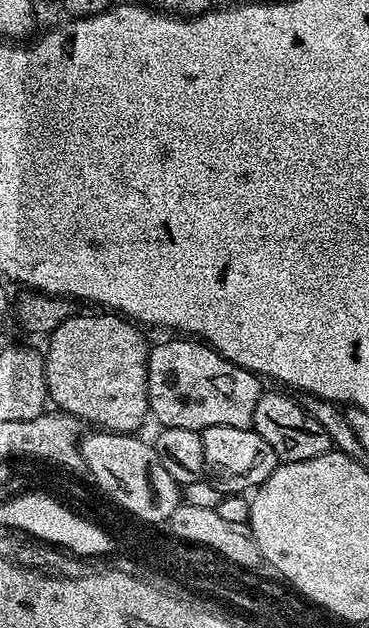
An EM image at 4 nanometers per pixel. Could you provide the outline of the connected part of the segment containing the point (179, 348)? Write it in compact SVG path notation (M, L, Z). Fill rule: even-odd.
M177 339L181 341L161 341L154 344L149 350L149 362L147 363L147 395L149 396L149 412L152 420L158 421L161 427L187 427L188 429L203 430L207 427L243 427L250 428L255 415L255 403L259 403L263 392L262 378L258 374L252 373L250 369L239 367L231 363L222 353L217 353L208 343L202 343L197 339Z

